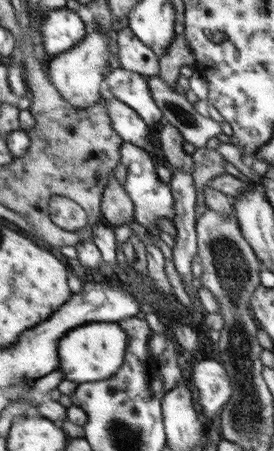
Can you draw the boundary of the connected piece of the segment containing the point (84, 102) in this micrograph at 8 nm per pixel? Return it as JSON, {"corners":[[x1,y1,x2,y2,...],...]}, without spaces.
{"corners":[[93,22,91,26,91,33,84,36,82,42,71,48,71,52,63,52,56,55,49,63,49,77,51,83,55,86,55,91,59,93,69,105,74,108,89,108,93,107,99,101,99,86,103,80,103,68,107,64,107,36,100,32,98,24]]}

